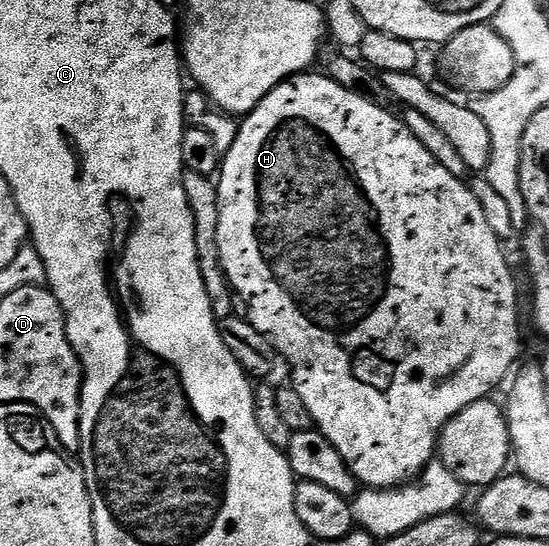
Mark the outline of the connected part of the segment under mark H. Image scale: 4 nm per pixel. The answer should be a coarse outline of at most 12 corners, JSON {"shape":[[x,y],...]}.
{"shape":[[390,109],[239,123],[218,252],[361,487],[520,358],[502,240]]}

